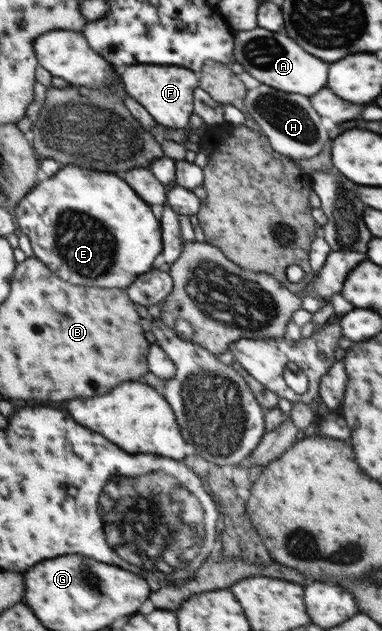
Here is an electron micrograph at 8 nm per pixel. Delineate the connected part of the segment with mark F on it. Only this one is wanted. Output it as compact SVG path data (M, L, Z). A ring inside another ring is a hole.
M133 64L120 70L125 92L141 104L157 124L166 128L189 127L189 118L193 116L193 91L199 85L199 78L193 70L174 65Z

